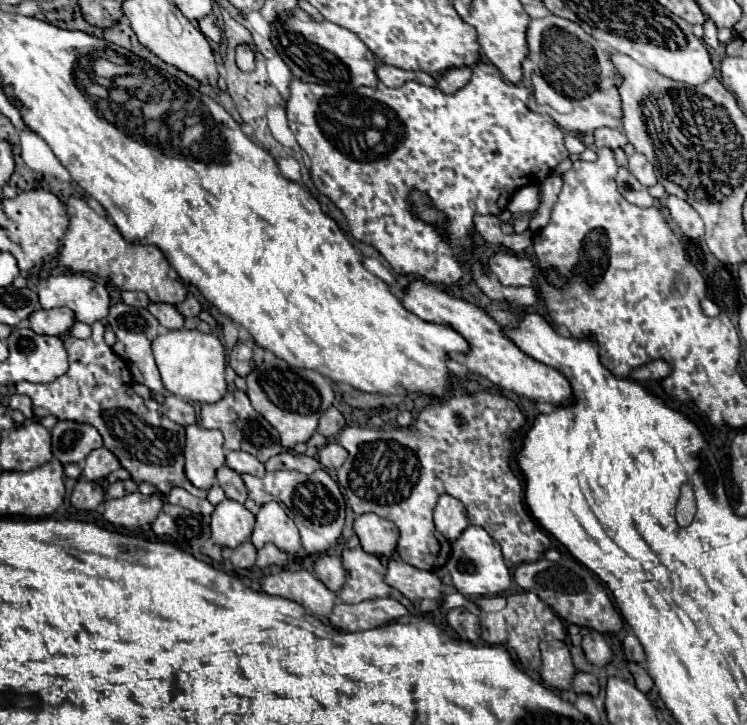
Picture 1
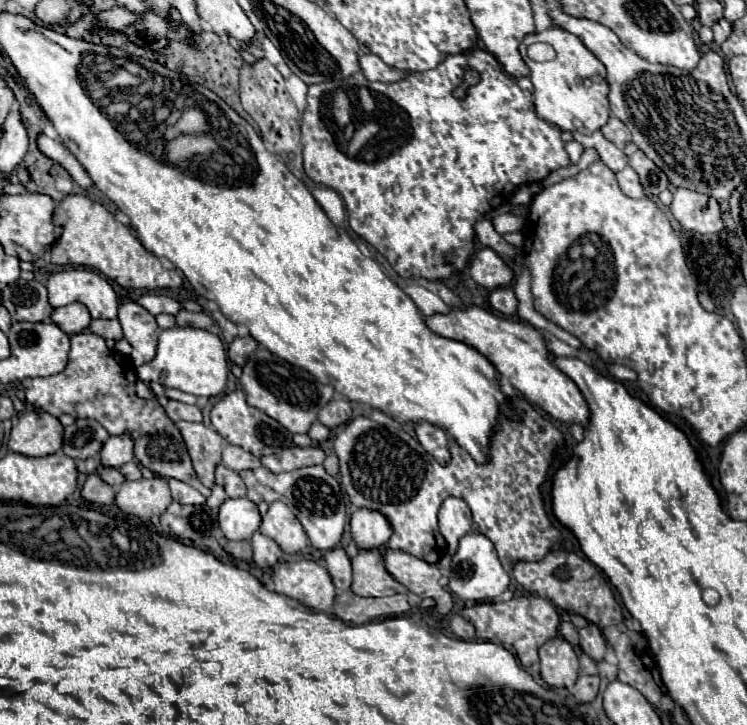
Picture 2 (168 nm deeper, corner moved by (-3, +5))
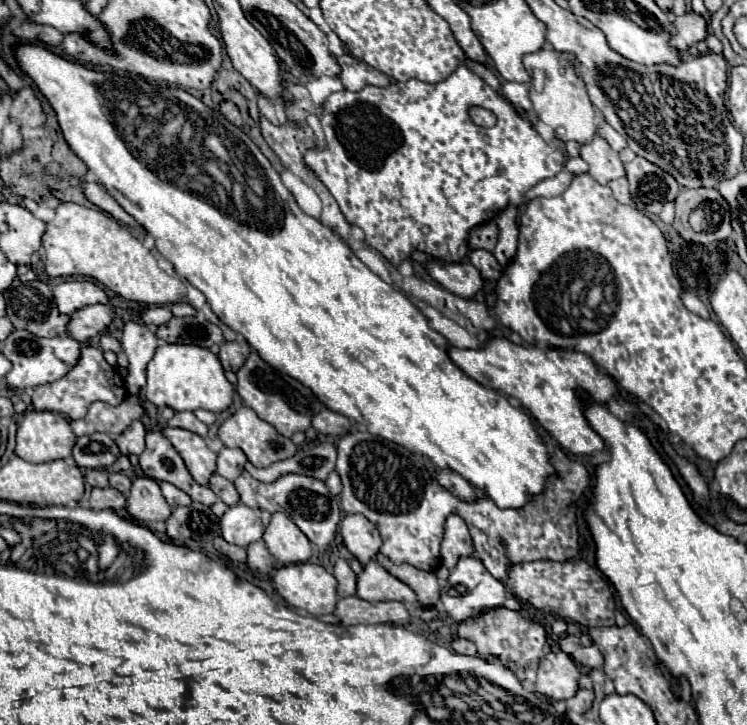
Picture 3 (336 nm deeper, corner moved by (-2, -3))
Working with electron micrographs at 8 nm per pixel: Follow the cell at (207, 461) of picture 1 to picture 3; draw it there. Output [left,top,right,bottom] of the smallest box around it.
[160,426,216,486]

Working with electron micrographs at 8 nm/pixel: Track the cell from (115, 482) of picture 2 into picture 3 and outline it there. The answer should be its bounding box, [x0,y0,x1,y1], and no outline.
[86,470,108,488]

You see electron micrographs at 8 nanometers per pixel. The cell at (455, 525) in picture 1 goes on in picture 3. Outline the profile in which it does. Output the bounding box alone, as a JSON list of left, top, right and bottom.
[440,514,474,570]

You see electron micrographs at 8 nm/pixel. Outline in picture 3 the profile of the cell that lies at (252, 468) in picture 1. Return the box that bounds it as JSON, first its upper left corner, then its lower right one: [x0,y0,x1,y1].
[216,448,246,480]

